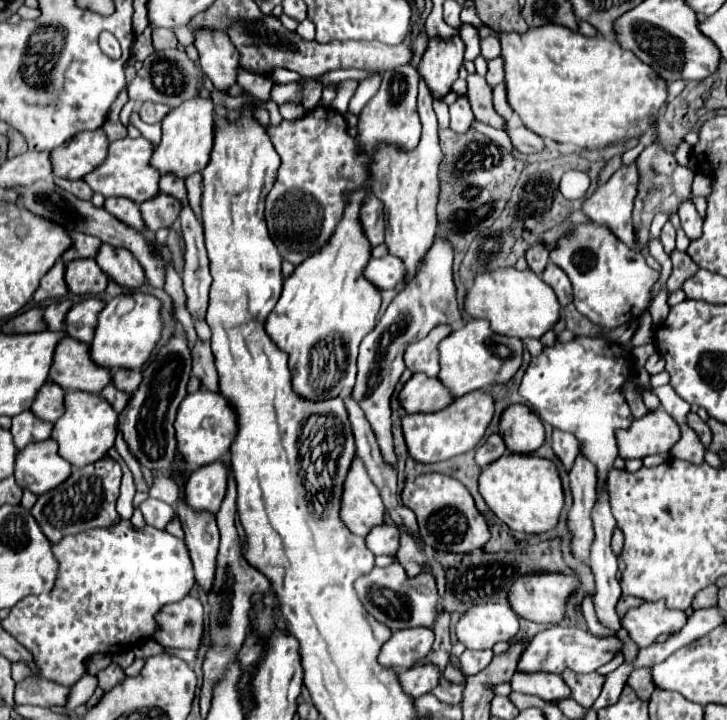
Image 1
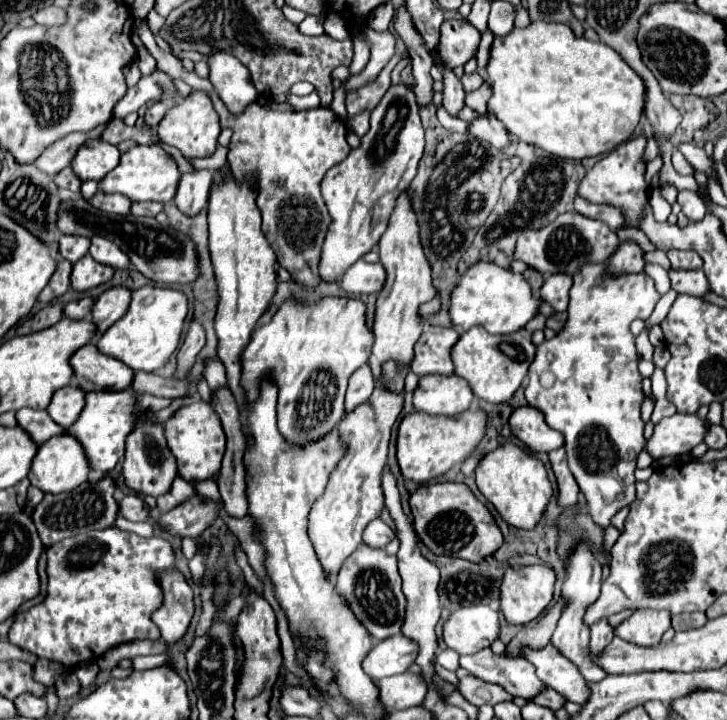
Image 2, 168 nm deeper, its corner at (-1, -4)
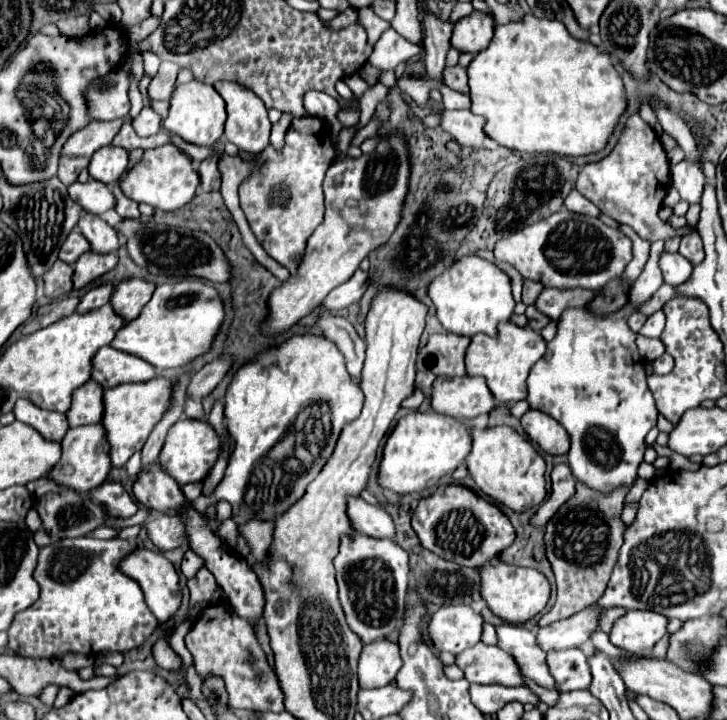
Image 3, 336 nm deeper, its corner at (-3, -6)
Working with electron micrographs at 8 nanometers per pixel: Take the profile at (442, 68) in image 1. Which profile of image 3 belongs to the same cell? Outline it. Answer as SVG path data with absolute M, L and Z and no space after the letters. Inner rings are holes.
M474 10L470 16L458 20L454 24L454 32L450 38L450 44L458 48L462 54L478 54L482 48L490 44L494 32L494 20L478 10Z

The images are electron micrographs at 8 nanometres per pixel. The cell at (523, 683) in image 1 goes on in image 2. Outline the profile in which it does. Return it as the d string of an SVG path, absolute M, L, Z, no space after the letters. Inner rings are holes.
M484 648L472 656L460 656L460 666L484 682L500 684L512 696L528 700L544 690L532 664L520 656L496 656L490 648Z

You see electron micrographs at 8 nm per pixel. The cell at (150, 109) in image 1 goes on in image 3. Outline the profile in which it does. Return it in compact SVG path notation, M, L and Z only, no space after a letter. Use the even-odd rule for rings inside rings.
M144 106L142 112L132 120L134 130L138 132L138 136L152 136L160 130L162 116L158 116L156 110L152 110L150 106Z

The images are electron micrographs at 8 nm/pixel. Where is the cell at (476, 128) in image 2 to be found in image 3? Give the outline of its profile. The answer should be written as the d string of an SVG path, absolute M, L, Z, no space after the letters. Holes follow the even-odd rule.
M446 110L440 126L450 132L460 146L484 148L484 142L488 140L482 132L482 116L474 116L470 110Z

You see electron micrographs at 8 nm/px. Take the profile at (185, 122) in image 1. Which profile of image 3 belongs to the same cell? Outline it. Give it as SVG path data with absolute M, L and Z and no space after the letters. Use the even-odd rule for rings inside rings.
M192 80L188 84L178 84L174 88L170 98L170 112L162 126L168 132L180 136L184 142L212 148L224 134L224 122L226 122L226 108L224 108L222 96L210 84Z

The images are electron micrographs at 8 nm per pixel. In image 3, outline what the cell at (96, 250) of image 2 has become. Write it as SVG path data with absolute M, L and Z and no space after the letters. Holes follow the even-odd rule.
M88 214L78 222L78 226L82 228L82 234L86 236L86 240L90 242L90 246L96 254L118 252L120 244L118 244L116 230L110 224L106 224L102 218Z

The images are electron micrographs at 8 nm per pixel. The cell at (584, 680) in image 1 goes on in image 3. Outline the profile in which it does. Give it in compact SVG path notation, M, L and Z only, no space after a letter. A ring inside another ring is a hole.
M502 624L496 628L496 634L498 634L498 646L516 658L526 678L534 680L538 686L546 690L556 690L554 678L546 668L546 652L538 648L532 630L524 630L512 624Z

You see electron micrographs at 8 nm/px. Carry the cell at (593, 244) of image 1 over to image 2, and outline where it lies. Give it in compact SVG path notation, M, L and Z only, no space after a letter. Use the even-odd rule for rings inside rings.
M592 264L592 266L584 266L584 270L580 270L580 274L574 274L574 284L570 288L570 302L568 302L568 320L564 324L564 328L552 338L552 340L544 340L540 346L538 346L538 352L536 352L536 358L534 362L530 364L530 370L528 370L528 380L526 380L526 400L530 406L538 408L544 412L546 416L546 422L548 426L552 426L554 430L560 430L566 438L566 454L568 454L568 468L570 472L574 474L578 486L580 486L580 492L584 494L586 498L586 504L588 504L588 510L594 518L594 522L602 528L608 528L610 524L610 518L624 506L632 504L634 498L636 498L636 478L634 478L634 470L636 470L636 458L638 454L644 450L644 444L646 444L646 438L644 438L644 422L640 418L640 406L644 402L644 392L642 392L642 376L638 372L638 354L636 354L636 346L634 346L634 334L630 332L630 322L636 320L636 318L648 318L656 306L656 302L660 300L660 294L656 292L654 288L654 282L646 276L646 274L624 274L620 278L614 278L614 276L606 276L604 274L604 264Z

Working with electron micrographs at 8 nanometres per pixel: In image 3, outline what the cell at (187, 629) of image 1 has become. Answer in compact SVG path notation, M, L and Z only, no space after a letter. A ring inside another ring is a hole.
M140 548L120 562L120 570L140 584L140 588L146 596L146 604L148 604L150 612L158 618L160 624L168 622L178 612L180 602L182 602L182 590L180 590L180 582L178 582L178 574L176 574L172 562L168 558L164 558L164 554Z

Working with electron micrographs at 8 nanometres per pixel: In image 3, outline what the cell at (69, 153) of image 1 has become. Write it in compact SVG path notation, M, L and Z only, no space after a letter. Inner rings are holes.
M104 146L98 152L94 152L88 164L88 172L94 180L110 184L110 182L118 182L126 166L128 166L128 152L124 148Z

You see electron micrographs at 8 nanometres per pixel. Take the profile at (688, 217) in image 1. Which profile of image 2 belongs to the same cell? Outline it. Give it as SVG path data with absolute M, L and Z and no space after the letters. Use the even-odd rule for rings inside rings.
M680 190L678 192L678 204L682 206L682 212L688 216L690 222L696 222L696 220L704 218L704 214L706 214L704 200L692 190Z

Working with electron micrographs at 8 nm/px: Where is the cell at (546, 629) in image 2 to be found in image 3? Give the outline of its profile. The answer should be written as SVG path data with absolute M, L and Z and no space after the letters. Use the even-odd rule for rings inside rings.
M578 484L576 494L546 524L546 556L556 576L558 598L554 608L538 620L538 628L588 608L604 594L618 558L618 550L622 546L622 534L626 530L620 520L626 494L626 488L618 488L606 496L584 484Z

